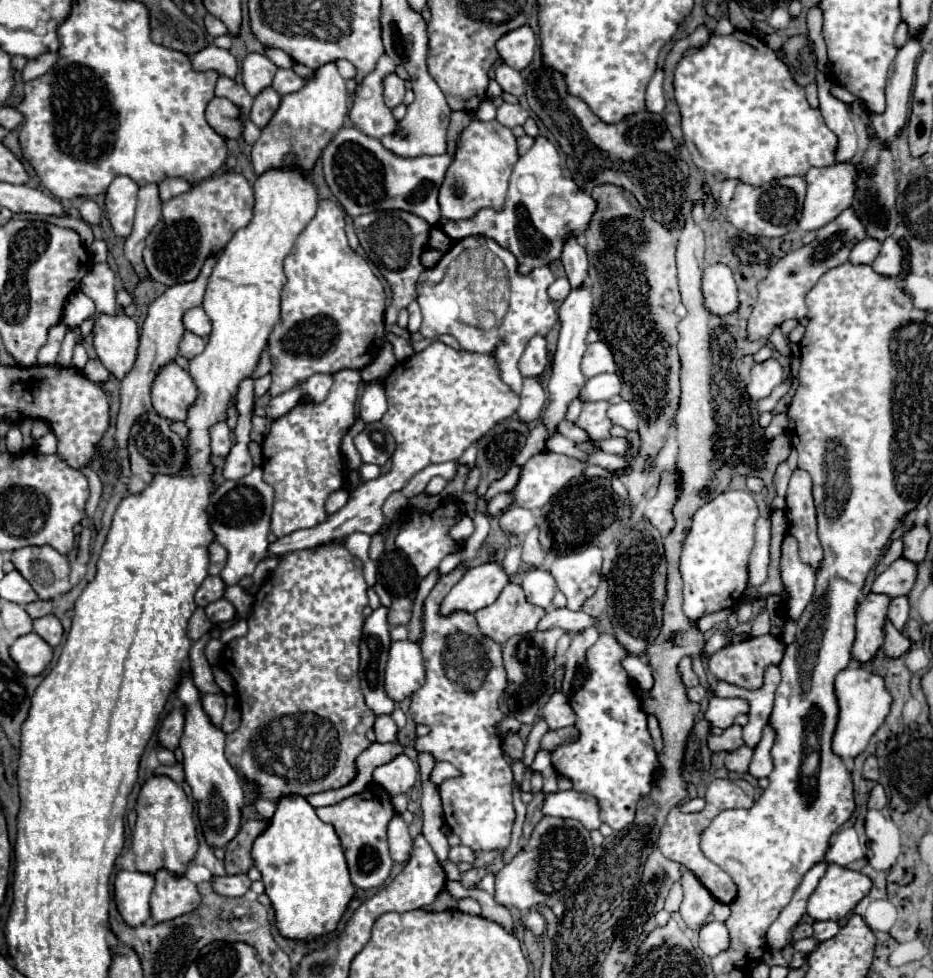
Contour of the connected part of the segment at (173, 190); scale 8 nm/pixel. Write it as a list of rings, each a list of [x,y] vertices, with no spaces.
[[[169,178],[169,180],[163,180],[159,184],[159,196],[161,200],[169,200],[173,196],[179,196],[183,192],[187,192],[191,188],[191,184],[187,180],[181,180],[181,178]]]

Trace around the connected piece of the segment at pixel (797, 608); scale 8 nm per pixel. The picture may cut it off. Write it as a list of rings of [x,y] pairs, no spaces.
[[[785,534],[781,544],[781,580],[787,594],[787,600],[783,600],[783,618],[797,622],[809,604],[815,588],[815,568],[811,564],[801,562],[797,552],[797,538],[791,534]]]

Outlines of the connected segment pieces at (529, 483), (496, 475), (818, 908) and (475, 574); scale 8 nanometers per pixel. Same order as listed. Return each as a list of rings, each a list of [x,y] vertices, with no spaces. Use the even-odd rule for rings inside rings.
[[[553,452],[535,454],[521,468],[521,476],[515,492],[515,502],[523,508],[541,508],[555,496],[571,478],[581,476],[587,464],[571,456],[559,456]]]
[[[503,420],[477,442],[477,468],[481,470],[481,482],[477,486],[479,498],[485,496],[493,480],[503,478],[513,466],[513,460],[523,450],[527,436],[529,428],[525,422]]]
[[[829,864],[825,876],[819,880],[817,888],[809,896],[807,914],[813,920],[841,920],[867,896],[869,888],[871,888],[871,880],[865,874],[849,870],[849,868],[841,868],[837,864]]]
[[[485,562],[477,568],[465,572],[465,576],[451,588],[451,592],[441,602],[441,616],[453,612],[477,612],[493,604],[499,592],[509,582],[507,574],[497,562]]]

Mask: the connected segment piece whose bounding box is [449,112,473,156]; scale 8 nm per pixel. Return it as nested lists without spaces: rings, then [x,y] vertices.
[[[453,112],[451,114],[451,134],[449,134],[449,152],[451,156],[456,153],[457,138],[461,134],[461,130],[471,122],[473,118],[465,112]]]

